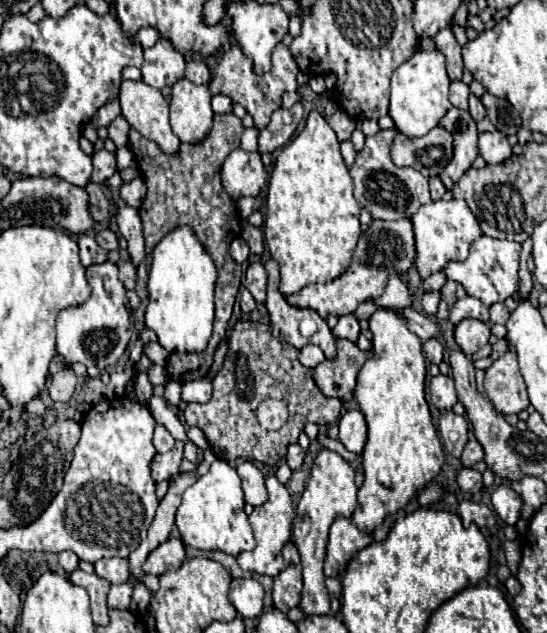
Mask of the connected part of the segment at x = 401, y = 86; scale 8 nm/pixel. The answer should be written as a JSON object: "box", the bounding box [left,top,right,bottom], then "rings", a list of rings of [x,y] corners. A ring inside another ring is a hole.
{"box":[390,50,452,136],"rings":[[[416,50],[412,58],[408,58],[402,66],[398,66],[392,74],[390,84],[390,116],[396,124],[396,130],[406,136],[424,136],[438,120],[452,108],[448,100],[450,80],[446,74],[446,62],[442,52],[438,50]]]}

